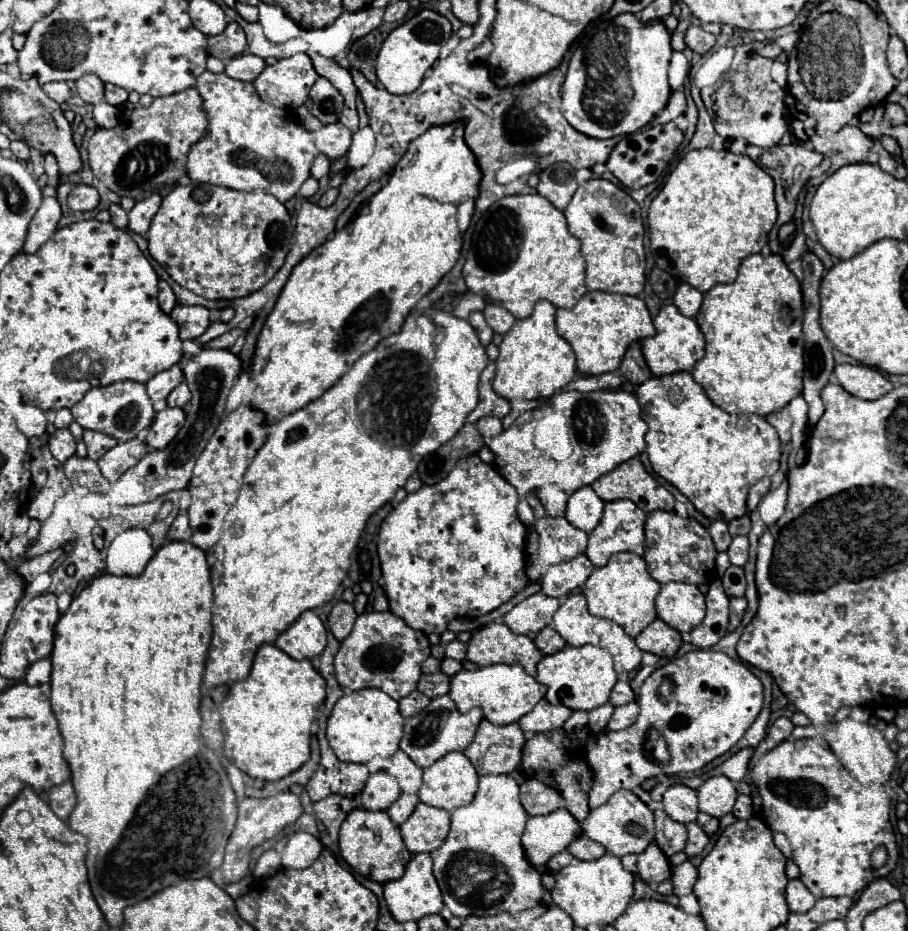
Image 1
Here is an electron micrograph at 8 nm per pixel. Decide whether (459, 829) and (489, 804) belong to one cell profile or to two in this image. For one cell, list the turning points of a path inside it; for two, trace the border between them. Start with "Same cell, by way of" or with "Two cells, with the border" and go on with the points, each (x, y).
Same cell, by way of (474, 818)

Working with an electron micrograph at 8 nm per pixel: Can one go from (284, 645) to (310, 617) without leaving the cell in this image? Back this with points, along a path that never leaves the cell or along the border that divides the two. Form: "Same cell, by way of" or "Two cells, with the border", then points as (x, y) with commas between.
Same cell, by way of (282, 641), (301, 624)

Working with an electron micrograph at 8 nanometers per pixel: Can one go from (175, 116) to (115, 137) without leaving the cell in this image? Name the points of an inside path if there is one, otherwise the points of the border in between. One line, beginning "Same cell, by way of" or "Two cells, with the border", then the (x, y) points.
Same cell, by way of (161, 120), (149, 131)

